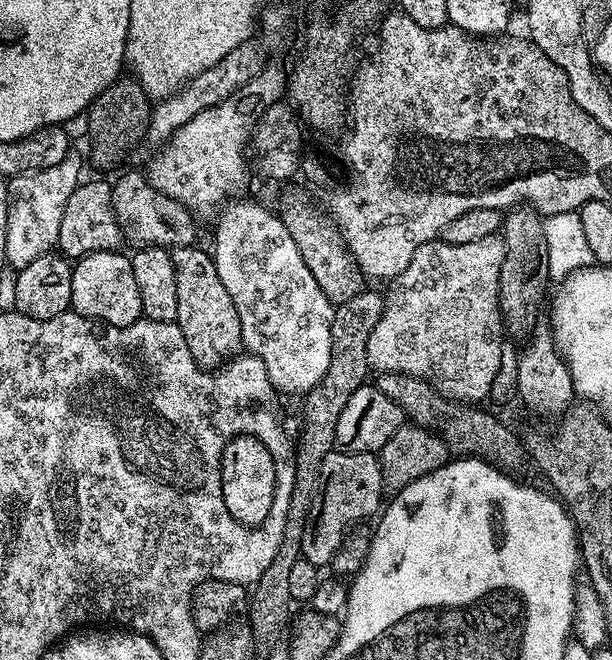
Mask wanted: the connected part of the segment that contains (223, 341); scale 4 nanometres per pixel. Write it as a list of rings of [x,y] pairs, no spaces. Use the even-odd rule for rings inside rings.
[[[200,246],[172,248],[174,274],[178,282],[178,314],[174,323],[182,330],[190,354],[201,366],[227,361],[241,351],[238,311],[218,278],[213,257]]]

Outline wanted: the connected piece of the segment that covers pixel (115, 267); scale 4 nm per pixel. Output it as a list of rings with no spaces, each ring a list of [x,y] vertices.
[[[120,250],[89,252],[72,264],[71,311],[119,328],[130,326],[141,319],[142,298],[138,298],[138,282],[134,278],[132,257],[128,254],[123,256],[122,253]]]

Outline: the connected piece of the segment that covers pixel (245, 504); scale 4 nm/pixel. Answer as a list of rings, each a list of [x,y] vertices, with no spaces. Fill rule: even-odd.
[[[255,434],[233,437],[224,446],[224,453],[220,459],[220,473],[222,474],[222,498],[226,502],[226,510],[230,510],[232,517],[239,524],[249,526],[263,522],[270,514],[270,502],[274,502],[274,490],[276,489],[276,460],[272,456],[271,447],[260,441]]]

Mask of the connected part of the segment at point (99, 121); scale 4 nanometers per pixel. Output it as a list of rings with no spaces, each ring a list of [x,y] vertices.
[[[117,78],[112,85],[93,100],[87,109],[88,136],[92,139],[92,160],[100,168],[112,168],[127,158],[140,144],[140,139],[150,132],[153,101],[140,81],[135,78]]]

